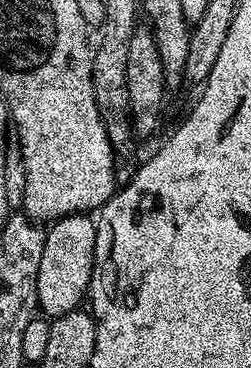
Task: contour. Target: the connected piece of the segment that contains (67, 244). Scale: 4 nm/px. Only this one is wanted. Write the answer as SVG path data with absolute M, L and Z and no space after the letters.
M90 214L70 215L56 220L46 228L41 249L41 269L37 269L38 310L47 317L76 310L88 298L91 274L95 268L97 223Z

